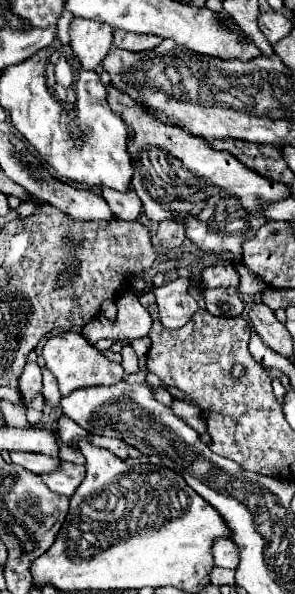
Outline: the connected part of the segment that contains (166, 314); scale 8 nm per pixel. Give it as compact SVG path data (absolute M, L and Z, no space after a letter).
M178 278L152 290L158 302L158 318L166 330L182 328L198 310L198 302L188 294L188 280Z

